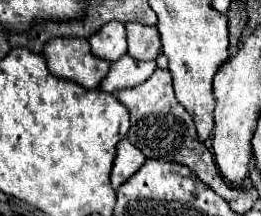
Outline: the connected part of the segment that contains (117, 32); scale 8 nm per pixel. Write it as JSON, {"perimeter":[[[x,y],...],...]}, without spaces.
{"perimeter":[[[108,22],[96,34],[88,38],[90,50],[94,56],[104,58],[108,62],[116,62],[126,54],[126,30],[120,22]]]}

